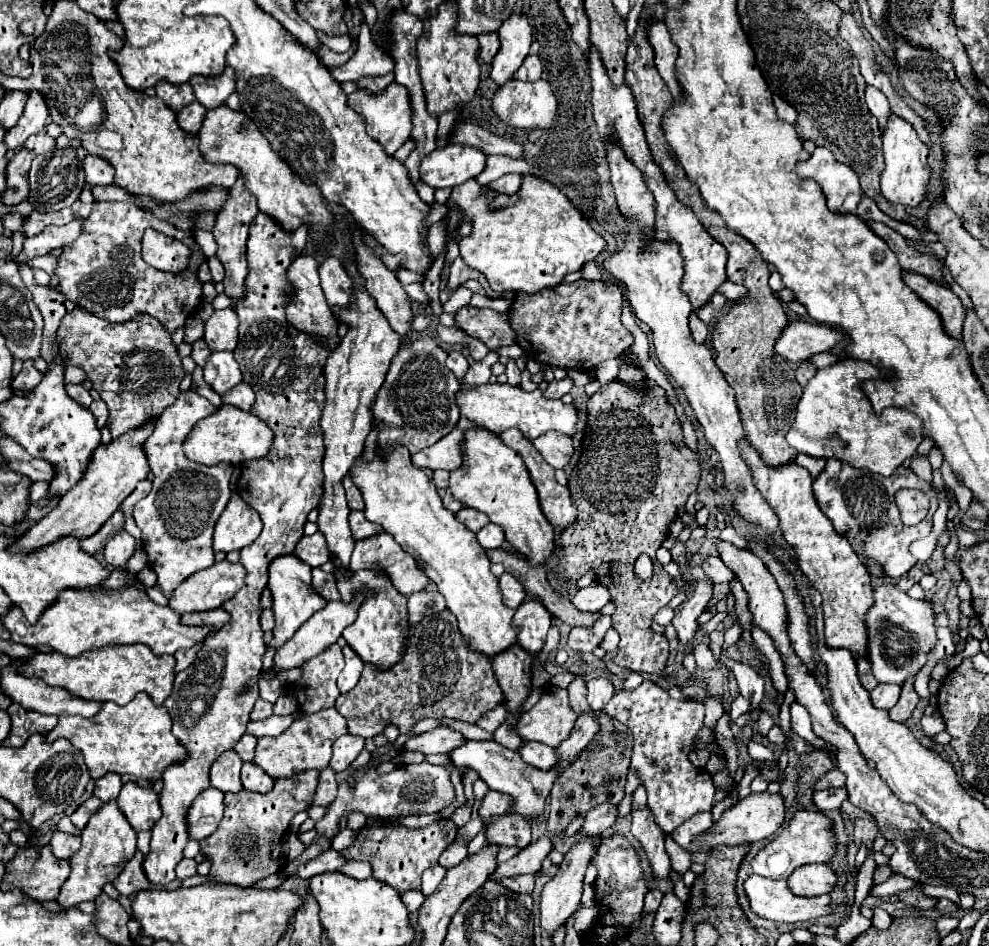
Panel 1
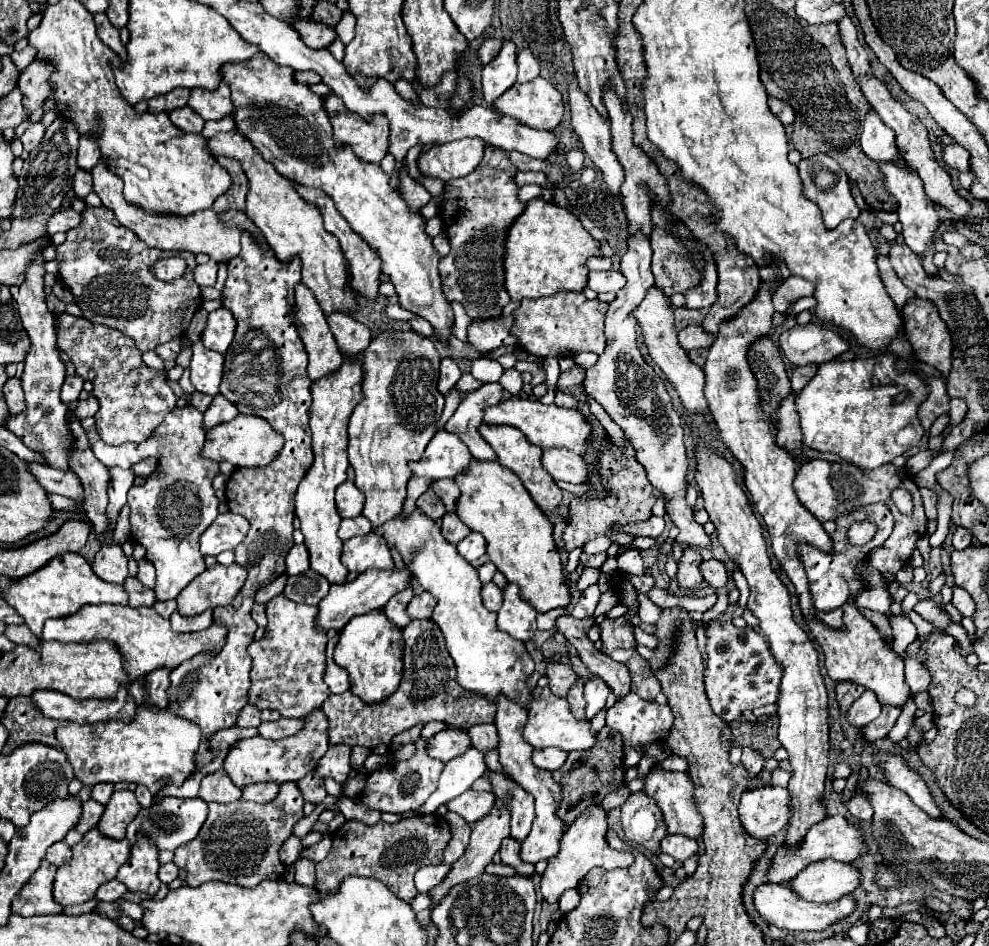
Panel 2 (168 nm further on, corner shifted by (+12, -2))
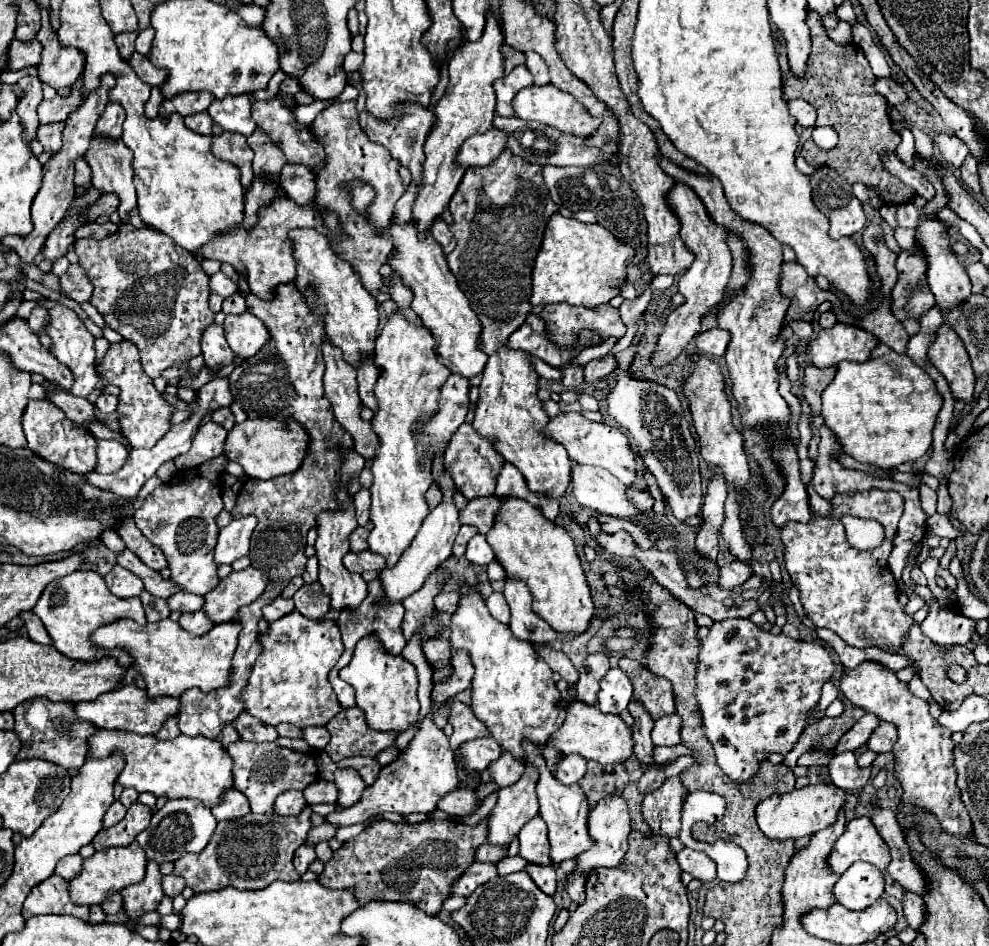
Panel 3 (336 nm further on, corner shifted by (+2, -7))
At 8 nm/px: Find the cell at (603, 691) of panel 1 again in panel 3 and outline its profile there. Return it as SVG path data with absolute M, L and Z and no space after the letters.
M610 668L600 682L598 708L602 712L620 714L632 700L632 682L620 668Z

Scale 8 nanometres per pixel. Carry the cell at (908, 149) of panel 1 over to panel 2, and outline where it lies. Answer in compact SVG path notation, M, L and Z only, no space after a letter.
M878 163L878 167L884 173L884 187L886 187L886 191L890 191L890 195L896 197L896 201L898 201L898 211L896 213L898 213L898 219L902 223L904 243L916 255L922 255L924 249L928 245L932 245L932 233L936 231L936 227L940 223L940 217L938 217L938 213L934 209L934 201L924 193L922 179L908 165L898 167L898 163Z

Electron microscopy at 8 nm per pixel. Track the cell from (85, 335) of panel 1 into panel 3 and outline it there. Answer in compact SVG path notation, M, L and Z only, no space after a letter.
M124 340L120 344L112 344L104 362L96 368L98 376L110 384L116 384L120 392L120 404L118 404L118 414L120 414L120 426L132 448L152 448L168 430L170 430L170 414L172 406L164 402L162 394L154 388L152 378L146 376L140 364L138 350L132 342Z

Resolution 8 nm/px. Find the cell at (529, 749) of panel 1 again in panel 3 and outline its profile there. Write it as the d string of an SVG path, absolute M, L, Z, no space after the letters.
M564 756L558 762L556 780L562 784L576 784L586 774L586 760L582 756Z

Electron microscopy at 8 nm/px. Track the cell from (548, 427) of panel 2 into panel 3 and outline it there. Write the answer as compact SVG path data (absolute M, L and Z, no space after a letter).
M570 412L570 414L560 414L548 422L544 432L554 438L556 442L564 444L568 450L568 456L576 460L578 464L590 464L590 466L602 466L610 470L618 480L622 480L626 486L632 486L638 474L636 468L636 454L630 448L630 440L624 432L608 426L608 424L598 424L586 420L582 414Z

